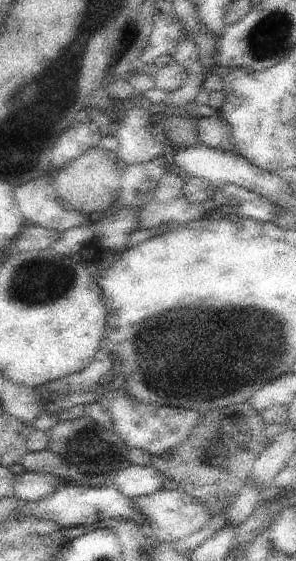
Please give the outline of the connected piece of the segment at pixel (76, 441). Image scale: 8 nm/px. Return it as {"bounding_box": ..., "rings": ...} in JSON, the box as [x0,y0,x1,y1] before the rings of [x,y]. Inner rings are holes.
{"bounding_box":[47,415,130,488],"rings":[[[89,415],[73,420],[60,420],[47,432],[51,440],[49,449],[63,458],[69,470],[66,481],[77,486],[91,488],[114,486],[119,470],[130,465],[126,457],[129,448],[123,439],[115,431],[105,430]]]}

